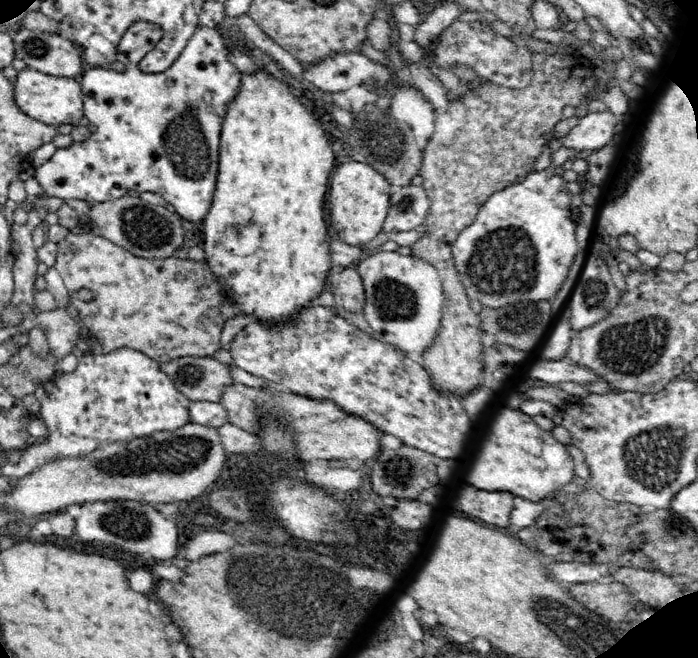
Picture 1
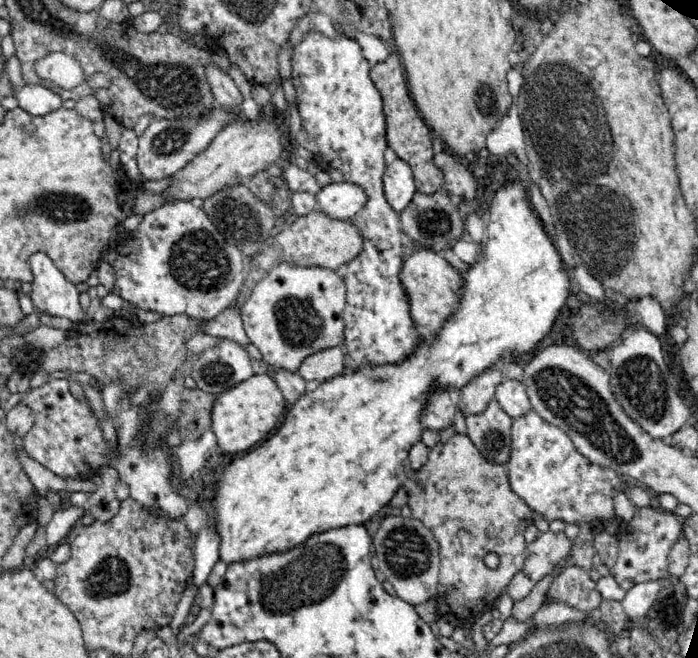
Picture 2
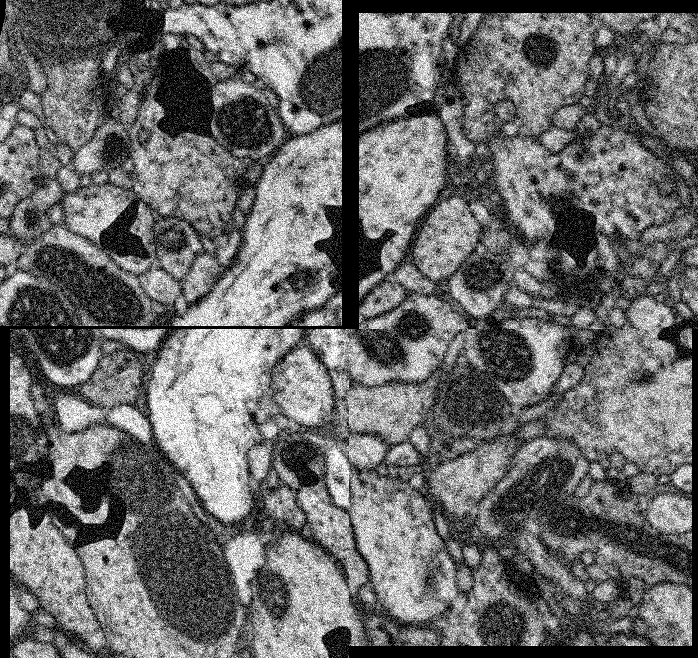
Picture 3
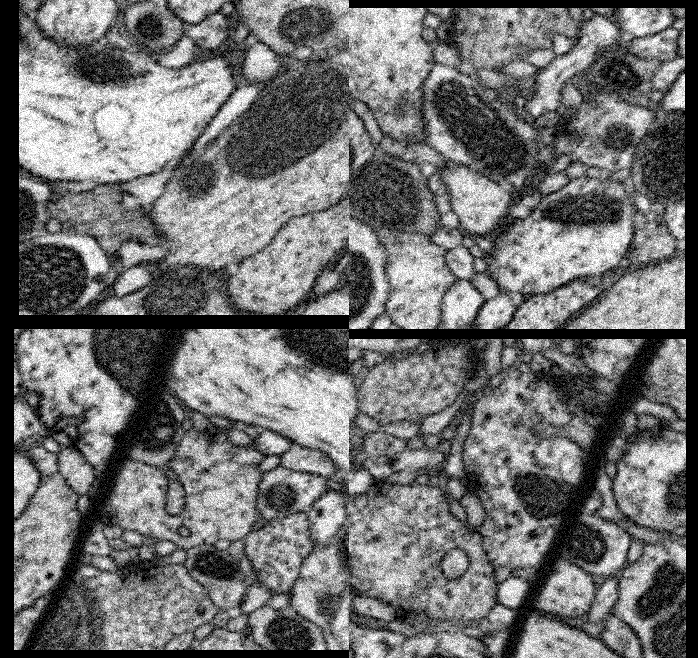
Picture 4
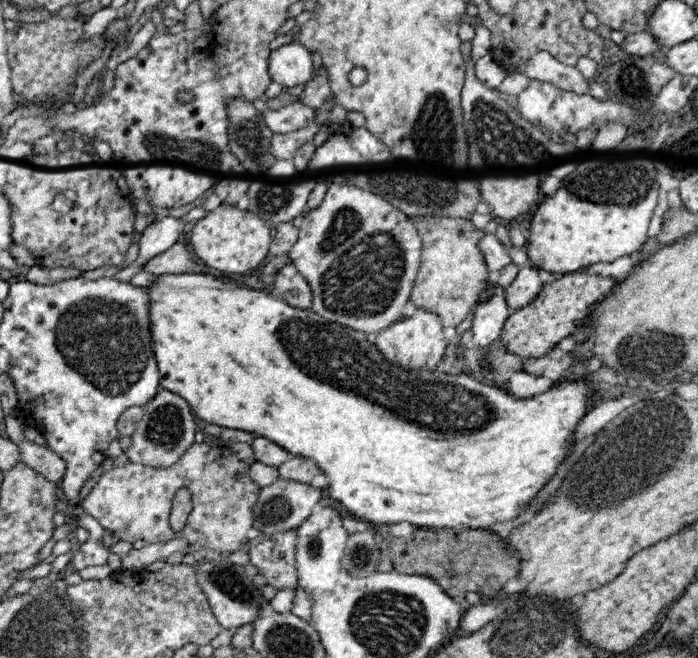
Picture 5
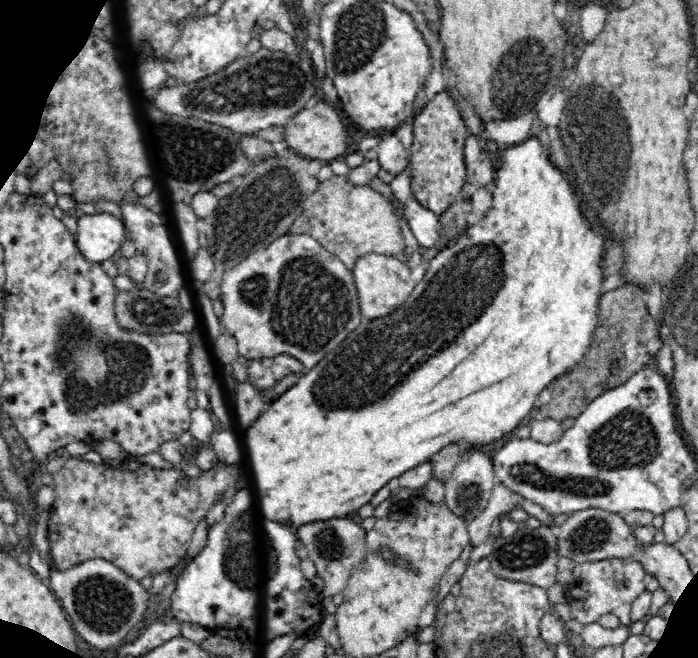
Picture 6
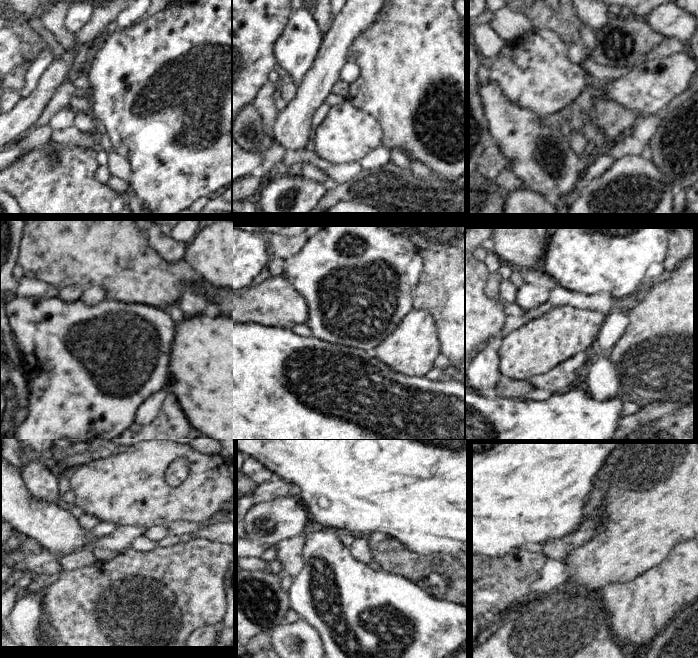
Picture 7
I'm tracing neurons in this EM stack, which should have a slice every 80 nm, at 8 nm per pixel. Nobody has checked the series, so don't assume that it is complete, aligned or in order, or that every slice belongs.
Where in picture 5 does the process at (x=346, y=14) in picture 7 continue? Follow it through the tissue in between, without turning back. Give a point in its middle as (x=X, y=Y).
(x=283, y=147)

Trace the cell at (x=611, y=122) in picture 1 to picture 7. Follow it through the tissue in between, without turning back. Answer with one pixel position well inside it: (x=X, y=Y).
(x=294, y=51)

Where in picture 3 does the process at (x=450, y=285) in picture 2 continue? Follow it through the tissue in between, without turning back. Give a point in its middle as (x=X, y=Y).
(x=299, y=384)

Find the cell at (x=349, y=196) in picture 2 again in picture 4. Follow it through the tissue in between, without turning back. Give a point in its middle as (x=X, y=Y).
(x=460, y=305)

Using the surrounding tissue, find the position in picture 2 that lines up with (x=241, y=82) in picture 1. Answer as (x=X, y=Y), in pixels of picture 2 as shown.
(x=231, y=576)

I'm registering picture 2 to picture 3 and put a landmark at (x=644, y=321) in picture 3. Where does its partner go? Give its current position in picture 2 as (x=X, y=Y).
(x=65, y=295)

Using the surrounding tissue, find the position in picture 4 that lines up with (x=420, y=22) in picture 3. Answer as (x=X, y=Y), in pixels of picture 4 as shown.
(x=376, y=656)

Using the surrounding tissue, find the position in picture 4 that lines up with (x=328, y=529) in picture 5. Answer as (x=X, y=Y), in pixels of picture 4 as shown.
(x=329, y=520)

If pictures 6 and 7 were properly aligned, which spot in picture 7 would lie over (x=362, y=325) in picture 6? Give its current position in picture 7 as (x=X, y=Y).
(x=365, y=355)

